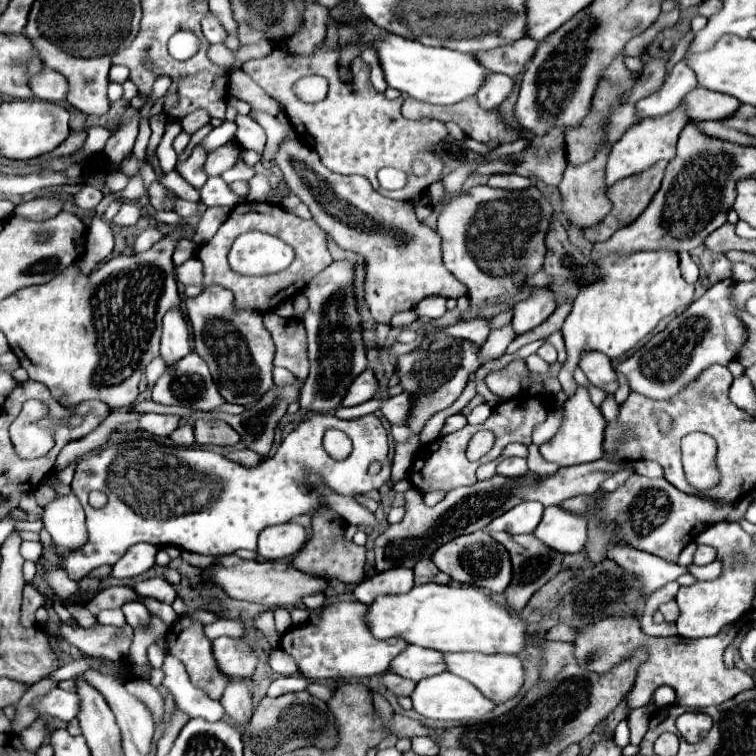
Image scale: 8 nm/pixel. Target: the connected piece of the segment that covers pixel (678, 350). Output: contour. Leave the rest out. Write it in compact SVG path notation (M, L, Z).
M732 279L712 285L698 301L694 301L680 317L676 317L664 331L654 335L632 357L616 365L616 371L628 379L630 391L650 399L668 399L690 385L700 373L712 365L728 365L740 353L740 345L748 339L748 329L740 323L736 307L732 305Z

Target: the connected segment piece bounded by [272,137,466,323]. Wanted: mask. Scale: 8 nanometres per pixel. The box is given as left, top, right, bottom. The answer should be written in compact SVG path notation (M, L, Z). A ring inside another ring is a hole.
M298 137L284 139L272 161L280 167L290 191L308 205L318 227L342 249L364 257L366 303L376 323L390 323L392 315L414 309L430 295L447 299L466 295L466 287L442 263L438 233L416 219L410 203L380 195L366 177L332 173L322 165L316 149Z

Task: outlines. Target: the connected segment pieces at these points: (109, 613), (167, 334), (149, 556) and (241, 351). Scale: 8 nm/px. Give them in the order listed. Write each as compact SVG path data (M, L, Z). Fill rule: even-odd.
M104 609L104 611L100 611L98 613L98 621L104 623L104 625L116 625L116 627L126 623L124 621L124 613L120 609Z
M172 309L164 315L162 327L162 343L160 343L160 357L166 365L176 365L180 357L192 353L188 325L180 313L180 309Z
M136 543L132 545L126 555L112 567L112 577L124 579L124 577L136 577L144 571L148 571L154 565L154 555L160 547L152 543Z
M204 287L204 291L194 297L186 299L186 313L192 323L194 331L194 349L196 353L208 363L210 373L216 381L216 387L220 395L228 403L236 405L250 405L258 401L270 387L272 387L272 359L274 359L274 345L270 339L270 333L262 325L262 313L256 311L234 311L232 305L234 295L224 287Z

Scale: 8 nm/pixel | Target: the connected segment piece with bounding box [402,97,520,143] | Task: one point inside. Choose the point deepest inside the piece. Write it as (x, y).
(484, 126)

